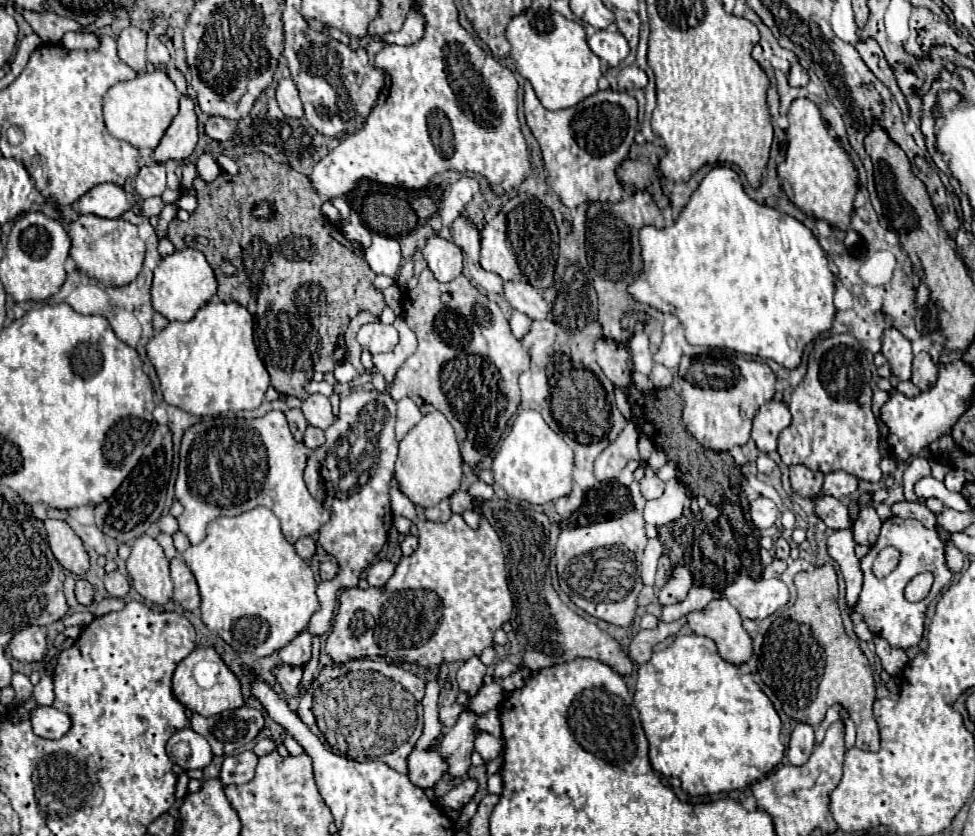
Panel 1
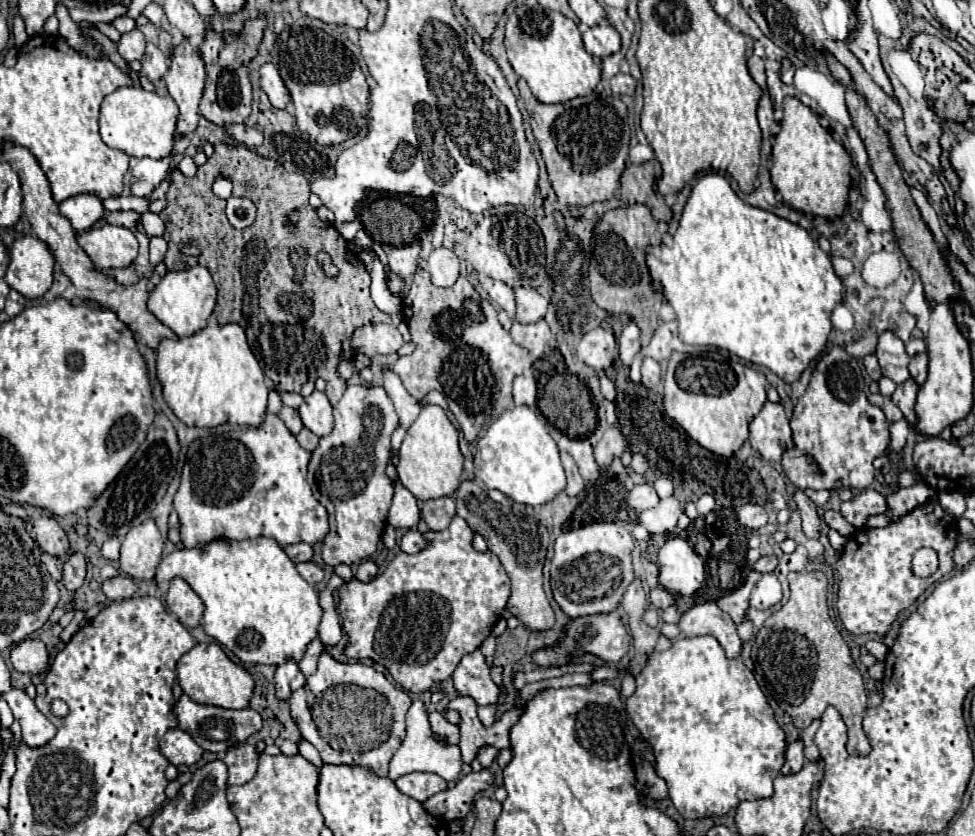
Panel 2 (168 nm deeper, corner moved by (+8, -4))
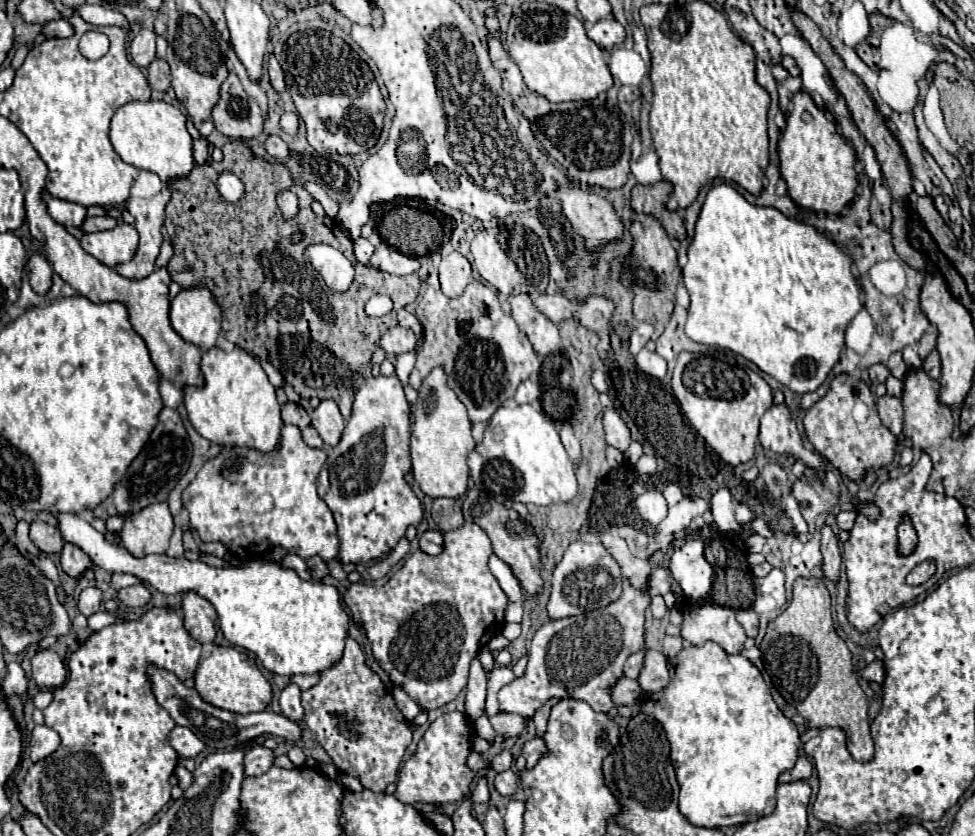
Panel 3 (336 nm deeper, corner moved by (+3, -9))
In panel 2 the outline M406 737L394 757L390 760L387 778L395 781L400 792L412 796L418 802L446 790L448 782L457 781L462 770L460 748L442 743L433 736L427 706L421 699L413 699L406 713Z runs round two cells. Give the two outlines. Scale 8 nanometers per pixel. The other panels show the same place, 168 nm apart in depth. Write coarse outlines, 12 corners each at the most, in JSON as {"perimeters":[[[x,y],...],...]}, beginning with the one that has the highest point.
{"perimeters":[[[412,700],[406,737],[387,778],[437,774],[457,781],[458,745],[434,738],[424,701]],[[407,774],[395,784],[400,792],[421,803],[446,790],[437,774]]]}

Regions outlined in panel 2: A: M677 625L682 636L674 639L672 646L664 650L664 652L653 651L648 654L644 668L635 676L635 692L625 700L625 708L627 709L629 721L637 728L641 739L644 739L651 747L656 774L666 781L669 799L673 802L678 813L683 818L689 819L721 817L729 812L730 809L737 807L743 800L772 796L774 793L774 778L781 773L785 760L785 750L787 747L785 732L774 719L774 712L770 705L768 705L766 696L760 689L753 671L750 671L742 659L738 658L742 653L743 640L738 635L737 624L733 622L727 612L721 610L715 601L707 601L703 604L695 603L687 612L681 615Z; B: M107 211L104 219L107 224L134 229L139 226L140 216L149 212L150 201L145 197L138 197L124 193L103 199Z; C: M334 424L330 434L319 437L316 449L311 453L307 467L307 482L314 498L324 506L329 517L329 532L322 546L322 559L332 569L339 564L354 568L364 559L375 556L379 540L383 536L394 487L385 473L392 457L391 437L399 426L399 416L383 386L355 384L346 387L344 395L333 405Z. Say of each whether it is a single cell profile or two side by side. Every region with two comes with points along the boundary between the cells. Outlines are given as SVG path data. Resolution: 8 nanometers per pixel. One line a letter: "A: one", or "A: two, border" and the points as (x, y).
A: two, border (682, 636), (711, 635), (729, 658), (737, 658)
B: two, border (107, 212), (132, 210), (141, 214)
C: one

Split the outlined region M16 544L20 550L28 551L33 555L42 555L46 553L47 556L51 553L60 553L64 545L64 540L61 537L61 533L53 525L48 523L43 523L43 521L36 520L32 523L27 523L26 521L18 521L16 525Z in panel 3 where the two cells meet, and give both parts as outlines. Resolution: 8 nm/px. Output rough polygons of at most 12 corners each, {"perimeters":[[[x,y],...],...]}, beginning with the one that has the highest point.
{"perimeters":[[[18,521],[16,544],[20,550],[42,555],[29,538],[30,523]],[[30,523],[29,538],[46,553],[60,553],[61,533],[53,525]]]}

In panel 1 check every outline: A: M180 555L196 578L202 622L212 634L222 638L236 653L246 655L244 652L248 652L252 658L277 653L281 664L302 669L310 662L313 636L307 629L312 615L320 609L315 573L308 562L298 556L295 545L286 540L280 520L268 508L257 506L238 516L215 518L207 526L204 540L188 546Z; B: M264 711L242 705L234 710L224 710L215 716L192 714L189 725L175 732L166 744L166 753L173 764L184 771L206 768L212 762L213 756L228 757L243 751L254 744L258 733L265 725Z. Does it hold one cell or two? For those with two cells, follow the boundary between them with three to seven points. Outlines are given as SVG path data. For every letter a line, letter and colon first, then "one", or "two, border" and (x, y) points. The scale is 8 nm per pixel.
A: two, border (306, 629), (300, 631), (276, 652)
B: two, border (187, 726), (191, 727), (205, 739), (213, 755)

